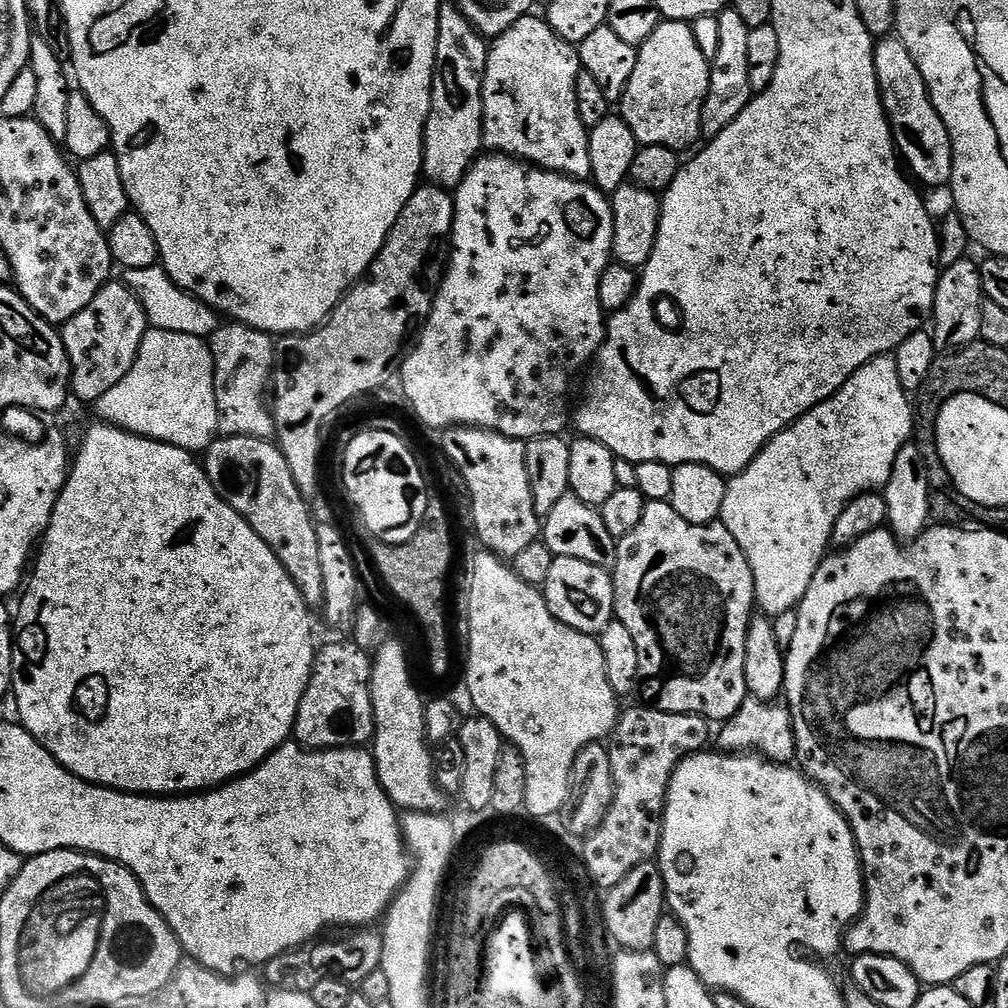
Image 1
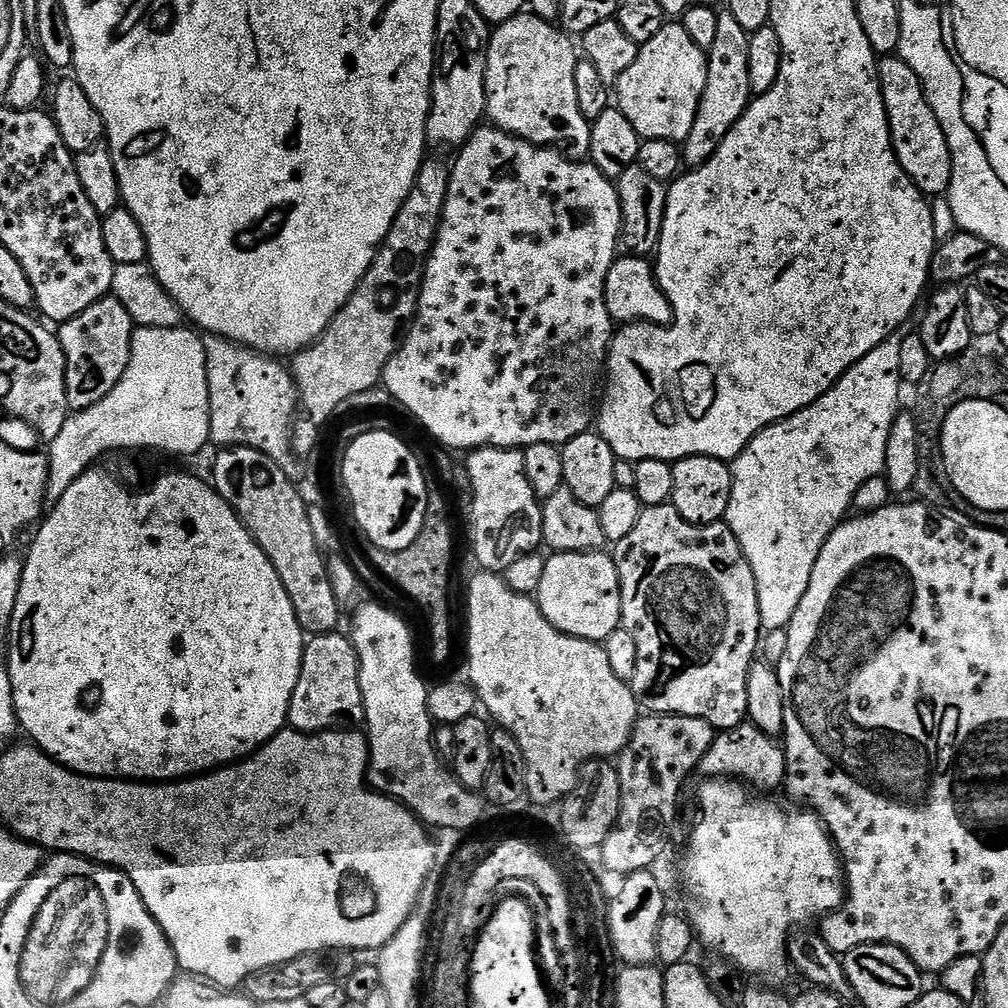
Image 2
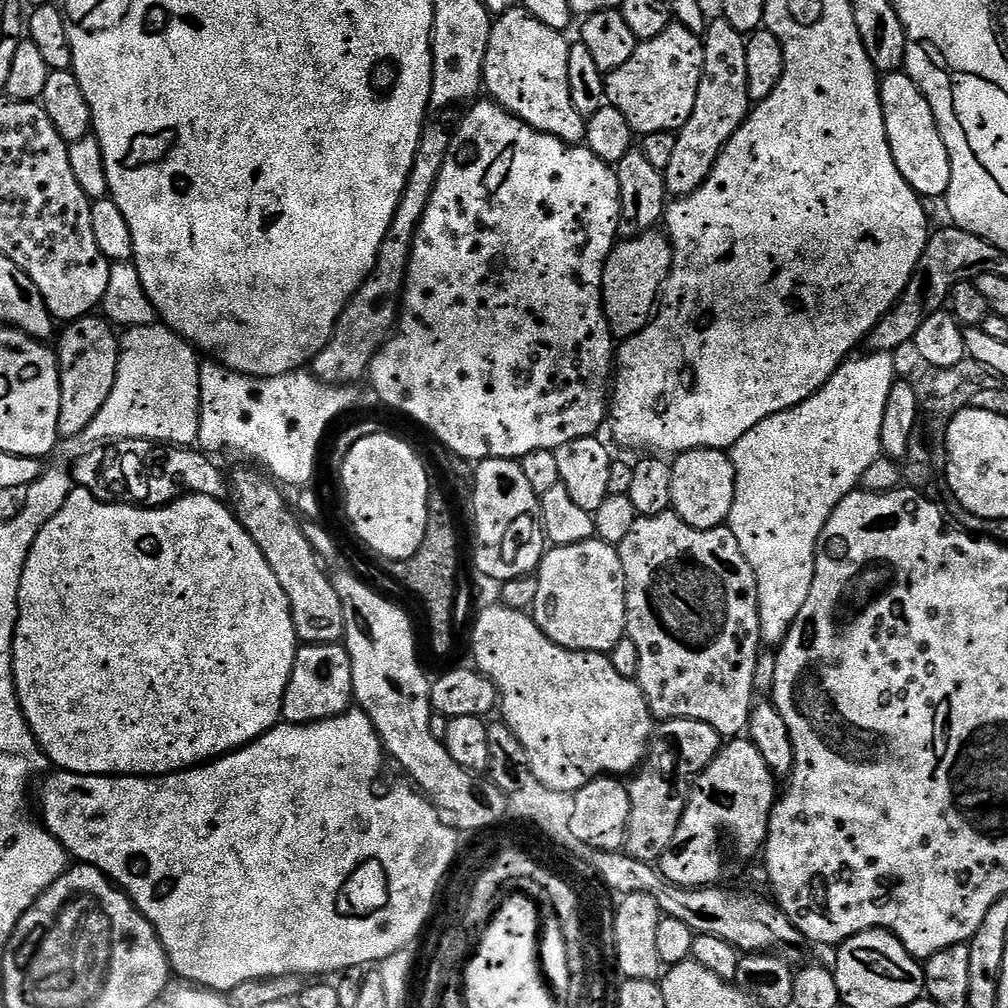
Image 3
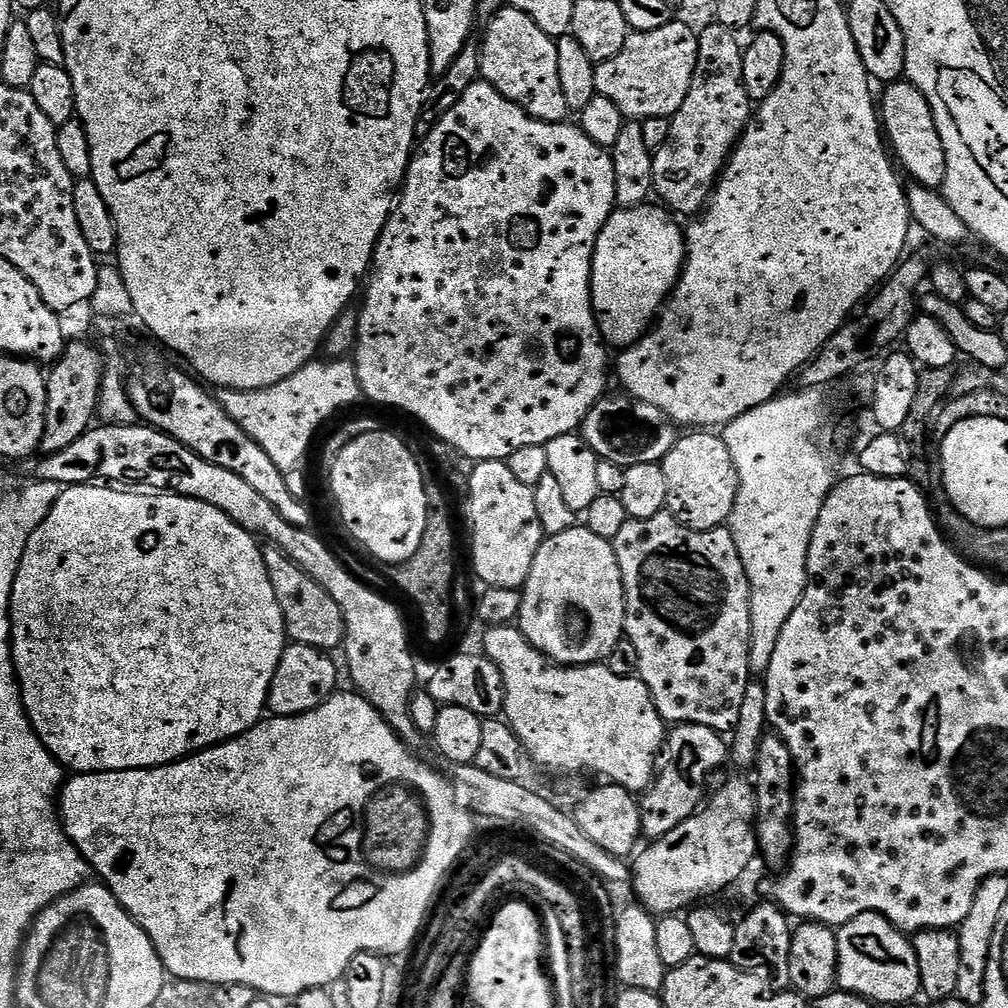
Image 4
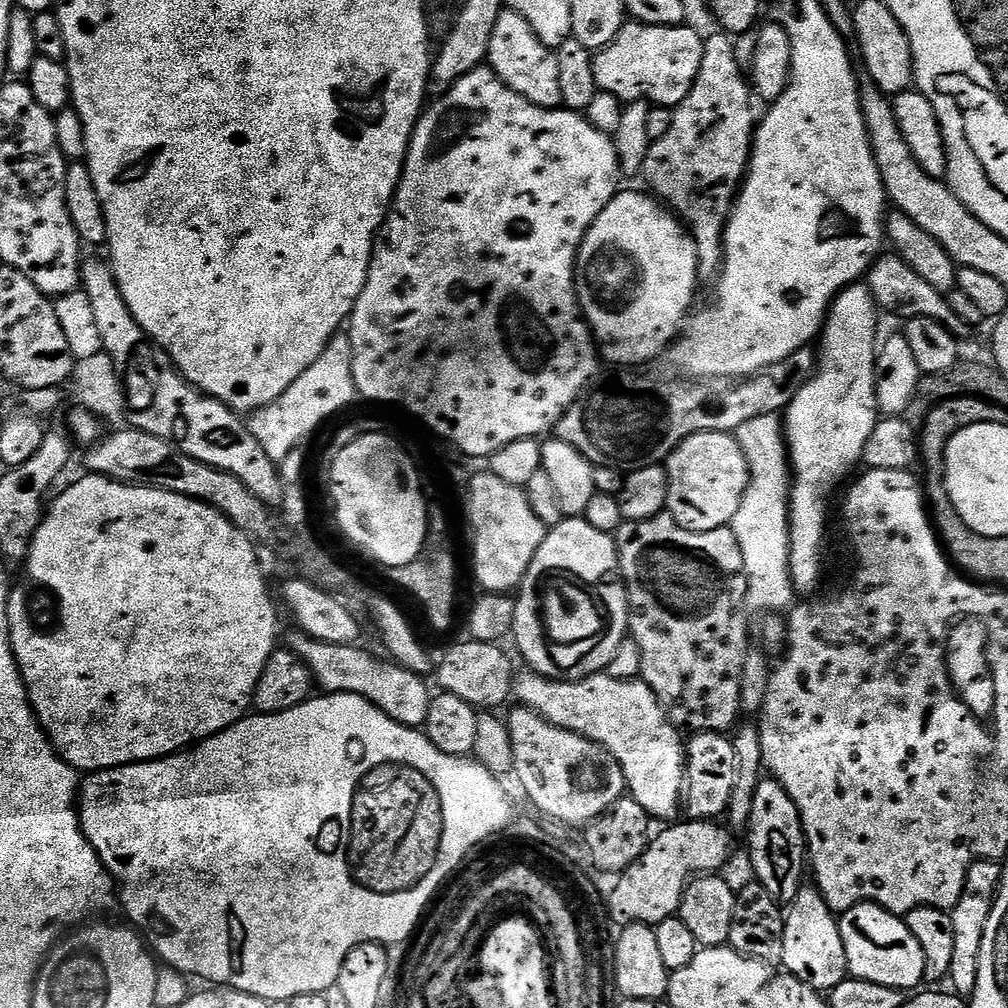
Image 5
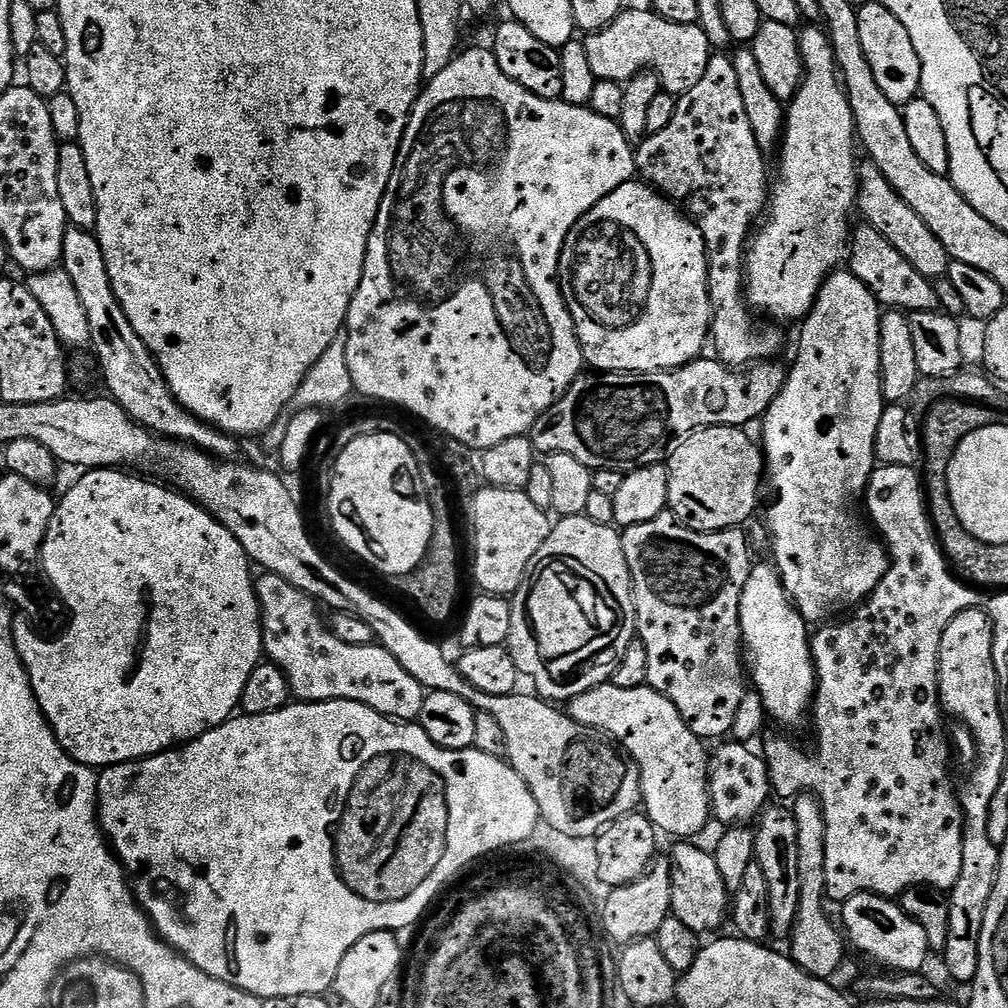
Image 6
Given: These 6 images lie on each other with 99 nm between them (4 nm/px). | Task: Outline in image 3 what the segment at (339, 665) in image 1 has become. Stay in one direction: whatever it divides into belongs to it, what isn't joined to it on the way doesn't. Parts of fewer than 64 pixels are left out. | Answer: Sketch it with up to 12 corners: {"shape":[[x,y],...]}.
{"shape":[[343,643],[297,647],[282,716],[317,724],[353,707]]}

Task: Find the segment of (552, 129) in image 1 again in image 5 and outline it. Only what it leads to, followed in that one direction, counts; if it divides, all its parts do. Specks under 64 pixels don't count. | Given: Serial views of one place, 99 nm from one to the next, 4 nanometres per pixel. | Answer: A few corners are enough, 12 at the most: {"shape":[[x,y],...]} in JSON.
{"shape":[[522,14],[494,25],[487,63],[510,90],[562,105],[558,58]]}

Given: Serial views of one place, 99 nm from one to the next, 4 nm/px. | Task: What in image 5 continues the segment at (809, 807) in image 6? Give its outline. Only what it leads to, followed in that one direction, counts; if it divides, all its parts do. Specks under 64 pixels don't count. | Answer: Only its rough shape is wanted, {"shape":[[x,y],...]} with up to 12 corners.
{"shape":[[802,886],[784,918],[780,960],[817,990],[846,978],[832,907]]}

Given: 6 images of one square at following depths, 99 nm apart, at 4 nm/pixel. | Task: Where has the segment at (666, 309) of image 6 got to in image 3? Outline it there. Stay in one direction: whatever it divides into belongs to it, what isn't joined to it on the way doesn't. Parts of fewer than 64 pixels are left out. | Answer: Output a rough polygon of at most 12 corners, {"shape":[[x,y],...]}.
{"shape":[[667,235],[617,243],[604,267],[613,337],[653,319],[672,268]]}

